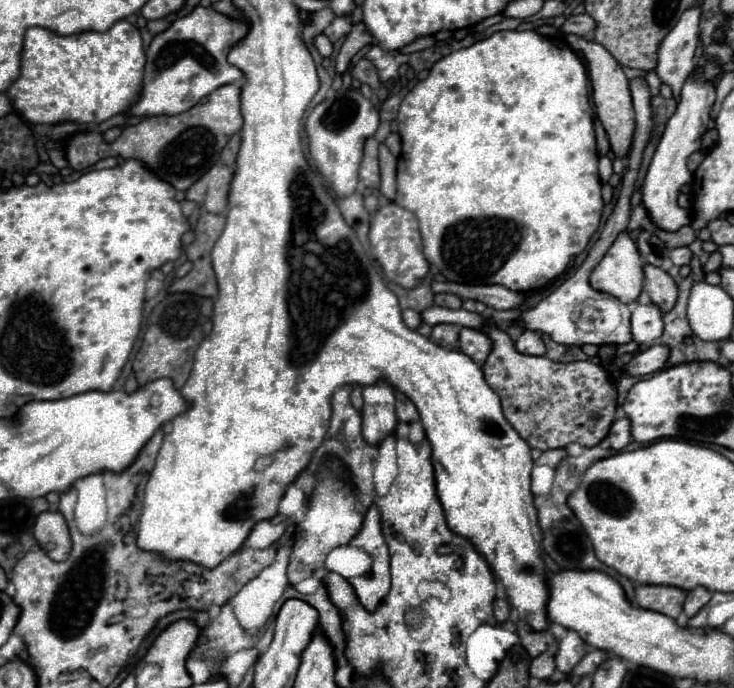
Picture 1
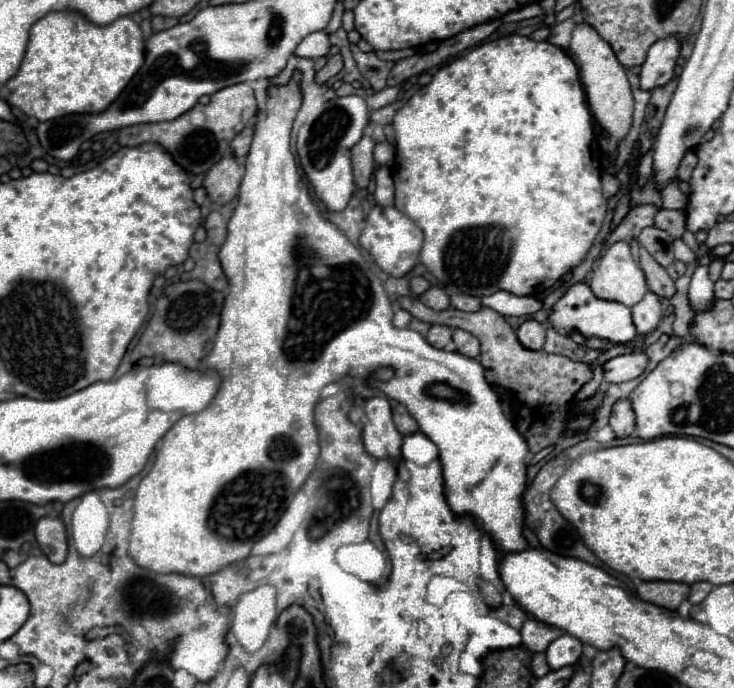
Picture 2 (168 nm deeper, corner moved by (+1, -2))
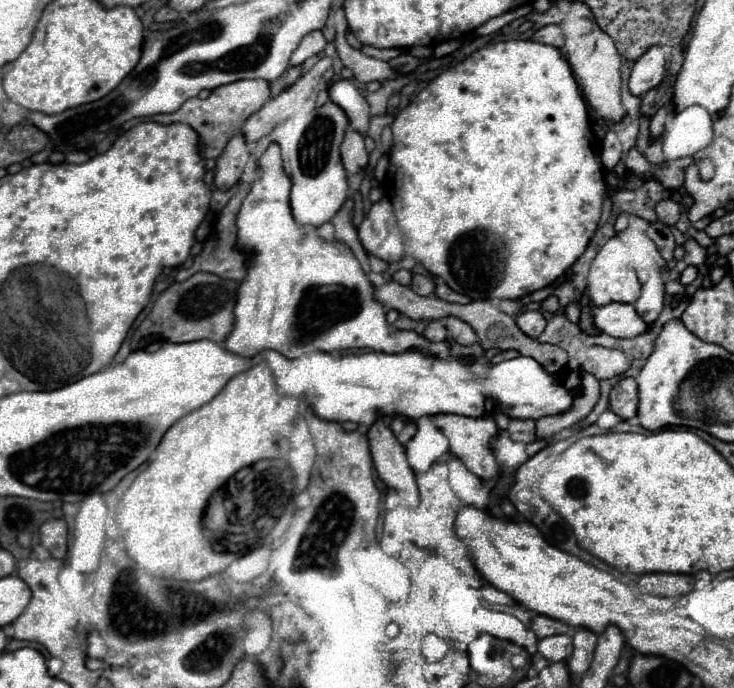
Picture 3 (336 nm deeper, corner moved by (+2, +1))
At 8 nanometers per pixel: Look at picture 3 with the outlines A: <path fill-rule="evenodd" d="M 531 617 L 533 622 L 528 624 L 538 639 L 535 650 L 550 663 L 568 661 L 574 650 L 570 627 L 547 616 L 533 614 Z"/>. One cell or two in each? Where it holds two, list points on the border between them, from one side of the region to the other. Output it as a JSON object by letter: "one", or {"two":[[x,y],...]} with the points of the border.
{"A":{"two":[[570,632],[554,633],[538,641]]}}

